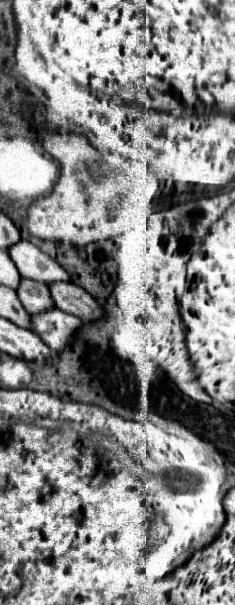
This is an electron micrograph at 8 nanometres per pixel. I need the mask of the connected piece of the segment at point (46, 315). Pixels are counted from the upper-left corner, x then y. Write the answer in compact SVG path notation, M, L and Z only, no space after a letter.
M52 308L32 314L30 326L32 332L38 334L38 338L42 338L50 348L62 350L62 346L66 346L66 338L70 338L70 334L74 334L78 326L82 326L82 320L58 308Z

